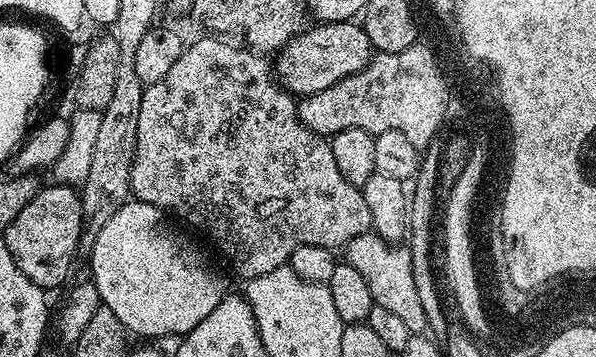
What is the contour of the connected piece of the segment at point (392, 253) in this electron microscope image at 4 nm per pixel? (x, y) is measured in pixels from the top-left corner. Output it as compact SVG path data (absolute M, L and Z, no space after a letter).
M371 231L356 235L356 239L345 245L345 253L345 264L360 271L364 283L368 283L368 291L372 291L375 305L393 311L408 326L410 334L422 335L427 332L426 316L420 303L420 295L416 291L416 275L412 271L412 255L409 248L385 241L379 233Z

